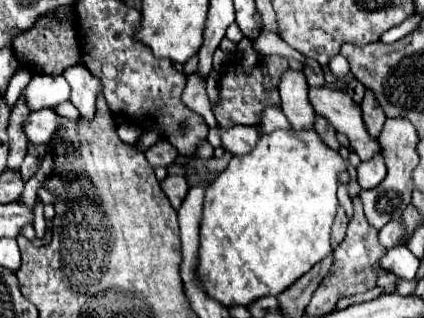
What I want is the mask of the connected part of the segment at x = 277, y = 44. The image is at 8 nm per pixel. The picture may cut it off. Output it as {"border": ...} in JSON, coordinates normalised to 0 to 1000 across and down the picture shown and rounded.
{"border":[[[616,94],[616,107],[601,119],[597,132],[601,157],[611,170],[658,170],[658,176],[672,176],[672,182],[691,182],[691,189],[705,189],[705,195],[719,195],[719,176],[710,176],[705,164],[696,164],[682,138],[672,138],[653,107],[634,101],[634,94]]]}

